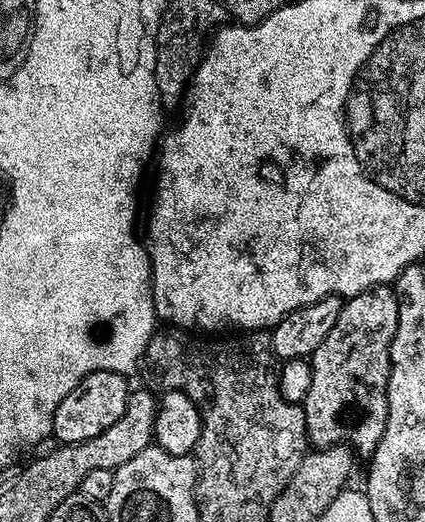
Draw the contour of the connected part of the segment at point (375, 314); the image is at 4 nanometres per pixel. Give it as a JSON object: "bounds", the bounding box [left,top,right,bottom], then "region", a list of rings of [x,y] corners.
{"bounds":[303,286,399,454],"region":[[[378,286],[342,303],[331,334],[311,357],[311,390],[303,401],[310,445],[348,446],[357,454],[372,454],[379,446],[389,413],[389,347],[399,322],[398,299],[392,287]]]}

